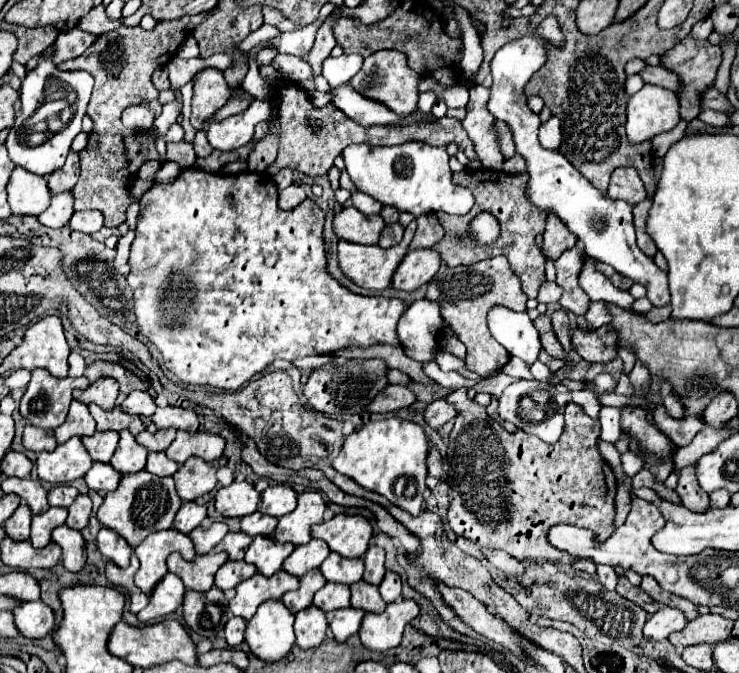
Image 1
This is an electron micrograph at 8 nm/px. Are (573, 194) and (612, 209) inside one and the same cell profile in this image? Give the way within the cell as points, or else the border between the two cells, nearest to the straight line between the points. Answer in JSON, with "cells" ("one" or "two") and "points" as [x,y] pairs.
{"cells":"one","points":[[593,202]]}

